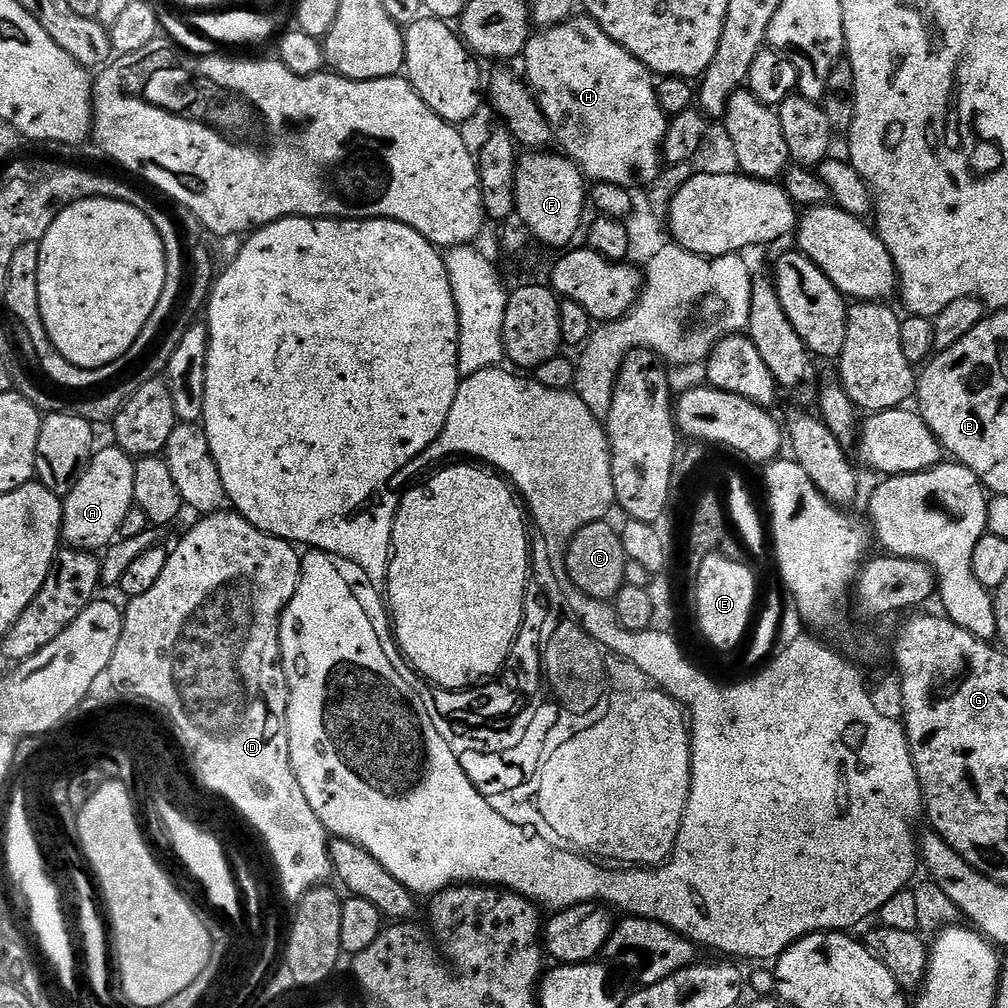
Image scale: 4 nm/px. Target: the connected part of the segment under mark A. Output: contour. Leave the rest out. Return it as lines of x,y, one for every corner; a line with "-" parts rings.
119,446
104,448
93,455
78,483
62,500
62,540
81,550
104,550
120,536
120,527
135,505
134,470
136,460

